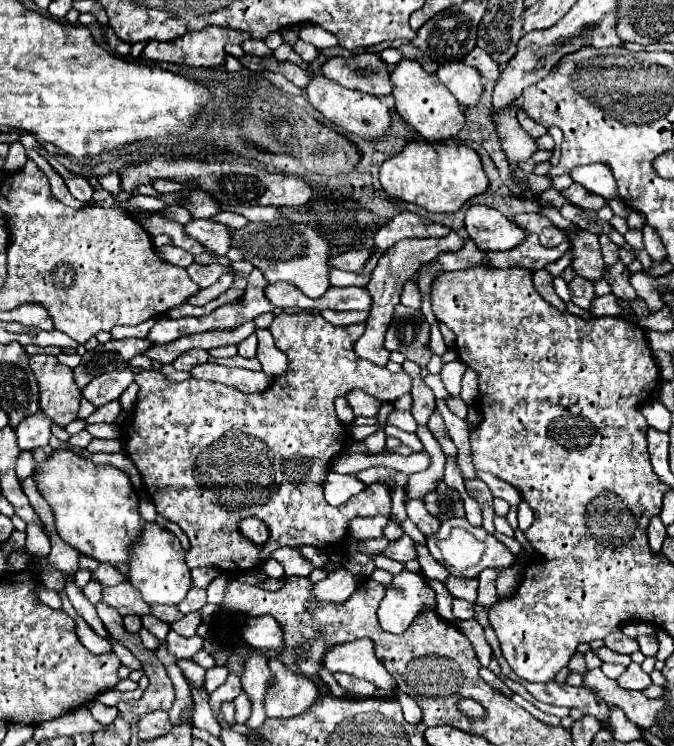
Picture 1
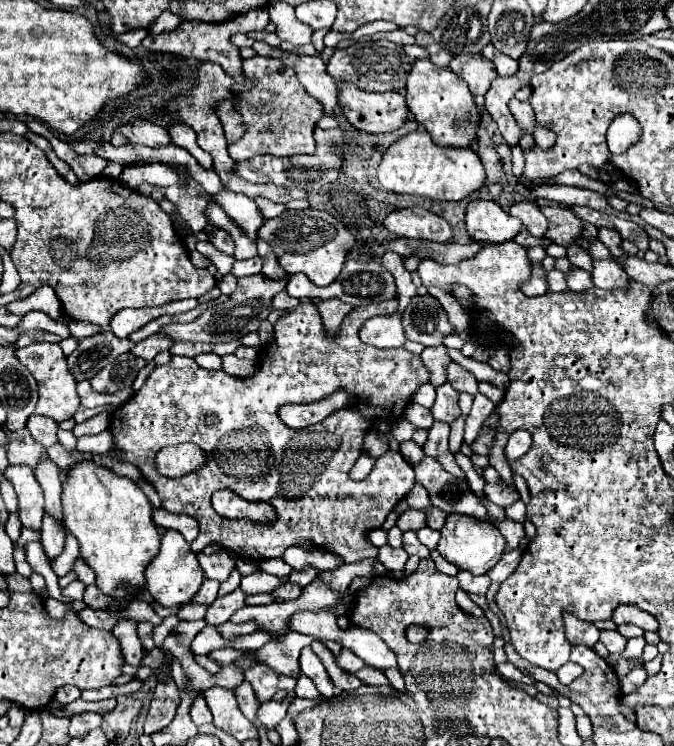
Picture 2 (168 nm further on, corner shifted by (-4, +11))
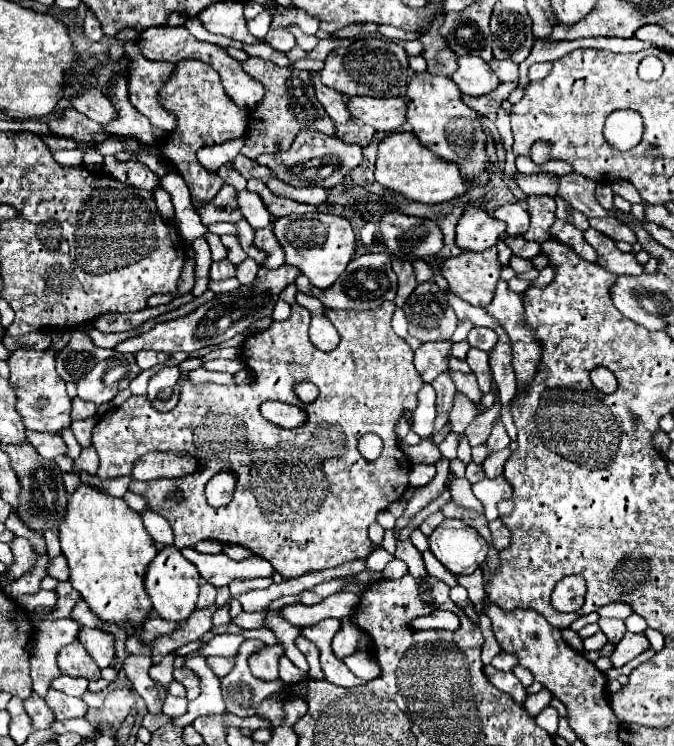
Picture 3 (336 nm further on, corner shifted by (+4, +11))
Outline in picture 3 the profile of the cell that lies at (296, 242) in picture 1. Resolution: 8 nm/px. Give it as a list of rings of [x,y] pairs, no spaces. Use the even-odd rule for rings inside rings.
[[[304,213],[296,217],[278,217],[272,221],[272,231],[286,253],[286,263],[300,269],[314,287],[330,287],[344,273],[354,253],[354,231],[348,219],[330,213]]]

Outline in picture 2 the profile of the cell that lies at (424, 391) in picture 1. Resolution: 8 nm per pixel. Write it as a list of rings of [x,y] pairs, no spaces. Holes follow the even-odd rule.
[[[444,345],[426,347],[422,351],[422,361],[424,361],[424,365],[430,371],[430,383],[434,387],[440,387],[442,383],[446,383],[446,369],[448,369],[448,365],[450,365],[452,359],[448,357]]]

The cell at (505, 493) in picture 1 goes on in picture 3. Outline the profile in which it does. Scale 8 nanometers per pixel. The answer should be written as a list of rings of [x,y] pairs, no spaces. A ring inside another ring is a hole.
[[[494,389],[494,395],[496,395],[494,405],[492,405],[488,411],[480,413],[480,415],[466,427],[466,437],[468,437],[468,441],[470,441],[472,447],[478,447],[478,445],[486,443],[486,439],[490,437],[490,431],[492,431],[492,427],[494,427],[494,423],[496,423],[496,419],[500,417],[502,403],[500,403],[500,395],[498,395],[496,389]]]

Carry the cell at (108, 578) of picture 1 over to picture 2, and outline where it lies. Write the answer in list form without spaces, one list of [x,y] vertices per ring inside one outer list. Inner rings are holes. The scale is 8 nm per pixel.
[[[82,558],[75,561],[72,570],[74,570],[77,574],[78,581],[83,582],[87,586],[95,584],[95,573],[92,571],[92,569],[90,569],[90,567],[88,567],[88,565],[86,565],[86,563],[84,563]]]

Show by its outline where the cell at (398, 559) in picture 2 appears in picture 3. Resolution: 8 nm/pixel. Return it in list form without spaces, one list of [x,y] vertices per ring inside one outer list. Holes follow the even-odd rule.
[[[378,547],[378,549],[366,559],[366,565],[368,565],[368,569],[372,569],[372,571],[382,571],[388,561],[392,561],[392,555],[390,555],[386,549]]]

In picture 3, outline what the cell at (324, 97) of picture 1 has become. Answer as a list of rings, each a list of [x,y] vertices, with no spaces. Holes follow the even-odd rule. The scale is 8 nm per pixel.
[[[350,97],[346,101],[350,115],[366,125],[372,125],[376,131],[396,131],[406,121],[406,105],[402,97]]]

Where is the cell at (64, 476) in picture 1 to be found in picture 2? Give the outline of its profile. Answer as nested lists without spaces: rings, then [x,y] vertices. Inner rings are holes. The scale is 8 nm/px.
[[[84,461],[68,473],[62,507],[62,523],[78,539],[80,557],[96,573],[96,587],[112,599],[140,595],[146,585],[144,569],[160,549],[160,531],[152,521],[152,505],[140,487],[128,477],[118,477],[92,461]]]

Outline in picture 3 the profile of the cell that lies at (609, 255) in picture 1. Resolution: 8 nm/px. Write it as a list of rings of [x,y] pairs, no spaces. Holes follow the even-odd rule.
[[[588,229],[584,233],[584,239],[596,249],[598,253],[598,265],[602,265],[604,269],[616,273],[616,275],[642,275],[644,273],[644,265],[636,261],[634,253],[622,253],[616,243],[602,235],[596,229]]]

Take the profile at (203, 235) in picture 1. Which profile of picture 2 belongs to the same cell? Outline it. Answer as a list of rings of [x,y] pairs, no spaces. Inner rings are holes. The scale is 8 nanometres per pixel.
[[[226,189],[220,195],[214,195],[214,201],[224,207],[224,211],[250,235],[252,241],[256,241],[258,227],[262,225],[262,221],[254,221],[254,219],[264,219],[264,217],[258,205],[250,197],[244,197],[242,193],[232,193]]]

